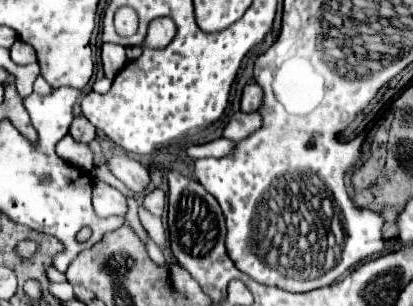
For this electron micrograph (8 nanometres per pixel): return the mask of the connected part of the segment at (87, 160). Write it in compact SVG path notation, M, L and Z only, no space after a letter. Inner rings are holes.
M66 134L66 136L58 142L56 152L58 152L58 156L62 156L66 162L78 164L78 168L84 168L86 172L94 168L94 152L92 152L90 144L76 142L70 134Z

